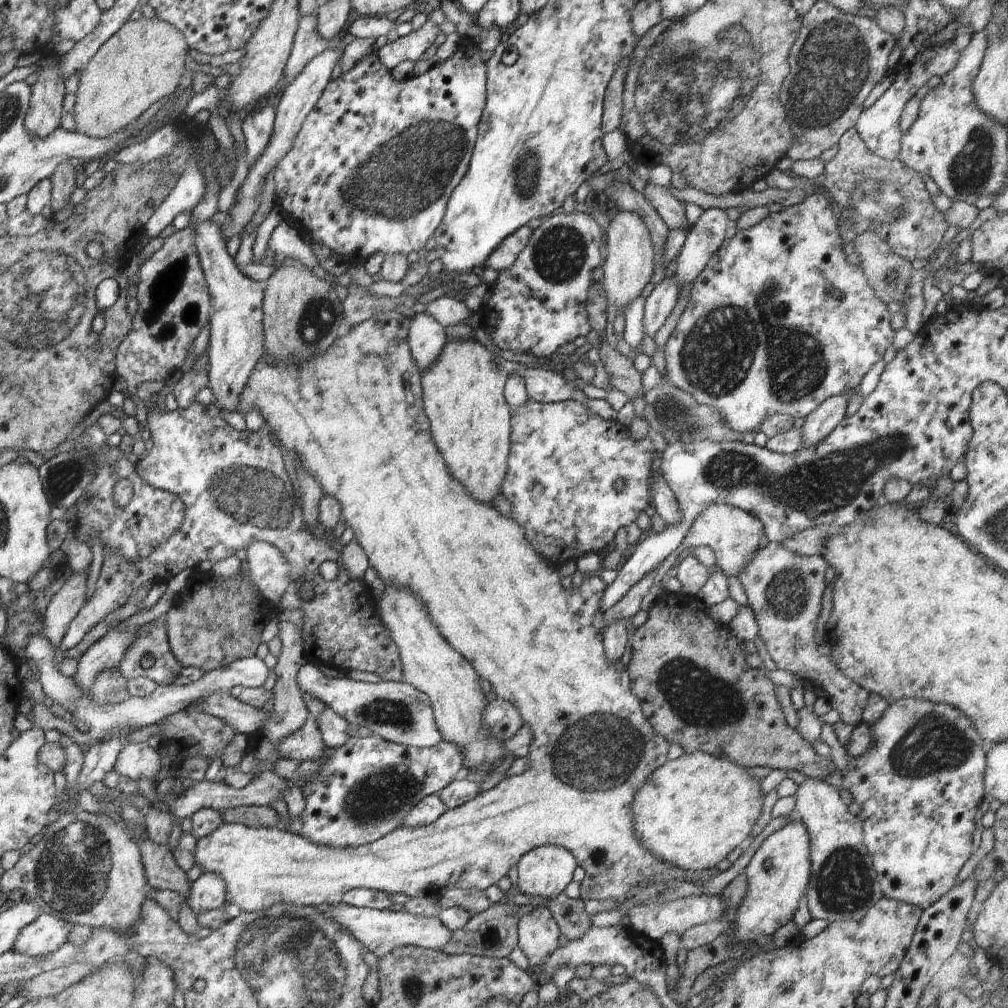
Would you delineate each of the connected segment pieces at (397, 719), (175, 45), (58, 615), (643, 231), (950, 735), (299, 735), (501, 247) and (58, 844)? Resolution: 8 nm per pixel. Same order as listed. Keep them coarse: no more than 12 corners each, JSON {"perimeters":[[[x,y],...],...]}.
{"perimeters":[[[304,662],[297,685],[347,723],[425,749],[443,739],[410,683],[327,677]],[[126,21],[82,69],[76,132],[124,130],[172,94],[184,35]],[[73,573],[52,597],[40,628],[53,644],[86,602],[84,573]],[[618,210],[607,228],[606,305],[619,313],[651,281],[643,218]],[[903,698],[841,788],[884,897],[923,911],[974,852],[986,742]],[[314,715],[278,741],[281,758],[320,761],[326,746]],[[524,225],[506,236],[483,268],[510,268],[532,229]],[[62,813],[4,872],[39,916],[133,933],[149,888],[106,813]]]}

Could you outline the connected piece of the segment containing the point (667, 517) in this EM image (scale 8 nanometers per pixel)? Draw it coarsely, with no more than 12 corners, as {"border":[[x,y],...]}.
{"border":[[659,472],[651,476],[651,511],[676,526],[681,510]]}

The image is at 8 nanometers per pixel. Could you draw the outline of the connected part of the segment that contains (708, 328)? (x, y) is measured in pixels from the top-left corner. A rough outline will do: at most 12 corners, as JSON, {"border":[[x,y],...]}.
{"border":[[823,192],[724,239],[663,350],[736,433],[893,344]]}

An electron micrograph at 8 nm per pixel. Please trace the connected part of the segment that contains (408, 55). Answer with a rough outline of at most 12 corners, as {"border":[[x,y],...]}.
{"border":[[428,19],[376,49],[388,70],[416,63],[434,44],[440,27]]}

